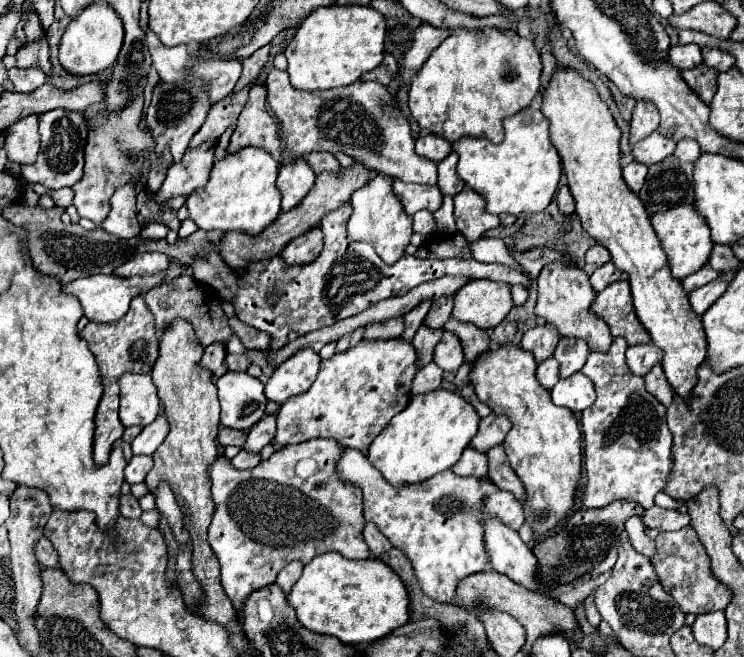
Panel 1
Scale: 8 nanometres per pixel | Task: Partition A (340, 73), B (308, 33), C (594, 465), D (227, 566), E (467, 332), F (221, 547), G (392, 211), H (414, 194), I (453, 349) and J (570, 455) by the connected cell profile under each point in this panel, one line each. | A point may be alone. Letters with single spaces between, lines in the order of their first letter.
A B
C
D F
E
G
H
I
J

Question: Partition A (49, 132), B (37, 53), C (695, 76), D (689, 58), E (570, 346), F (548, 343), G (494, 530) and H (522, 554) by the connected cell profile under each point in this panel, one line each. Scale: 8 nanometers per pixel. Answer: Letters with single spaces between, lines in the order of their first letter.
A
B
C
D
E
F
G H

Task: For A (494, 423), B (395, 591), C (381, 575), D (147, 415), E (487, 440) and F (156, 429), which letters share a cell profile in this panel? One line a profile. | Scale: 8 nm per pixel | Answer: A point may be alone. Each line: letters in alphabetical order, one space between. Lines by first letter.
A E
B C
D
F

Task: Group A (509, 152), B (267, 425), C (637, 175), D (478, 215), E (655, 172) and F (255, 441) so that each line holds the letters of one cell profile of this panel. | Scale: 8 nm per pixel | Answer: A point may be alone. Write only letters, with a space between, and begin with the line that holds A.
A
B F
C
D
E

